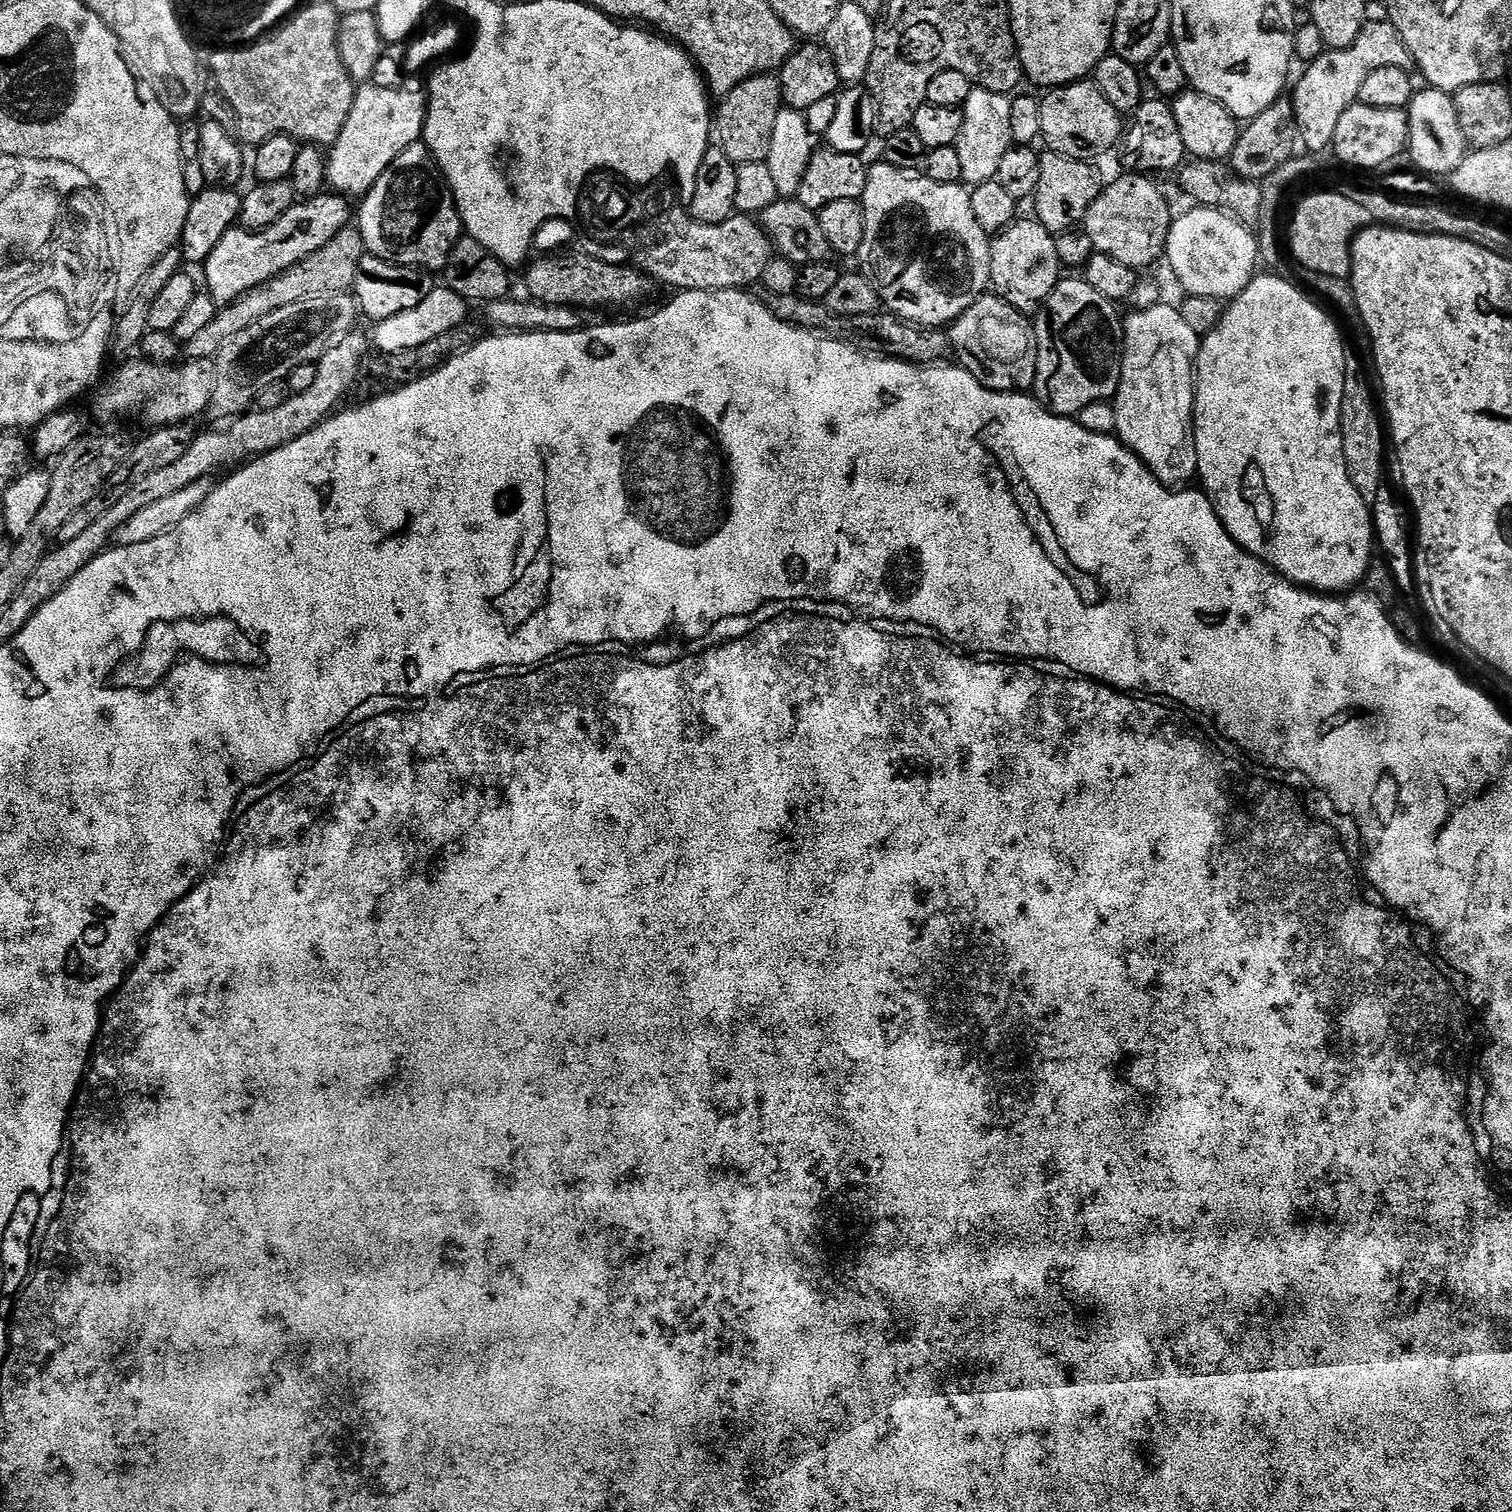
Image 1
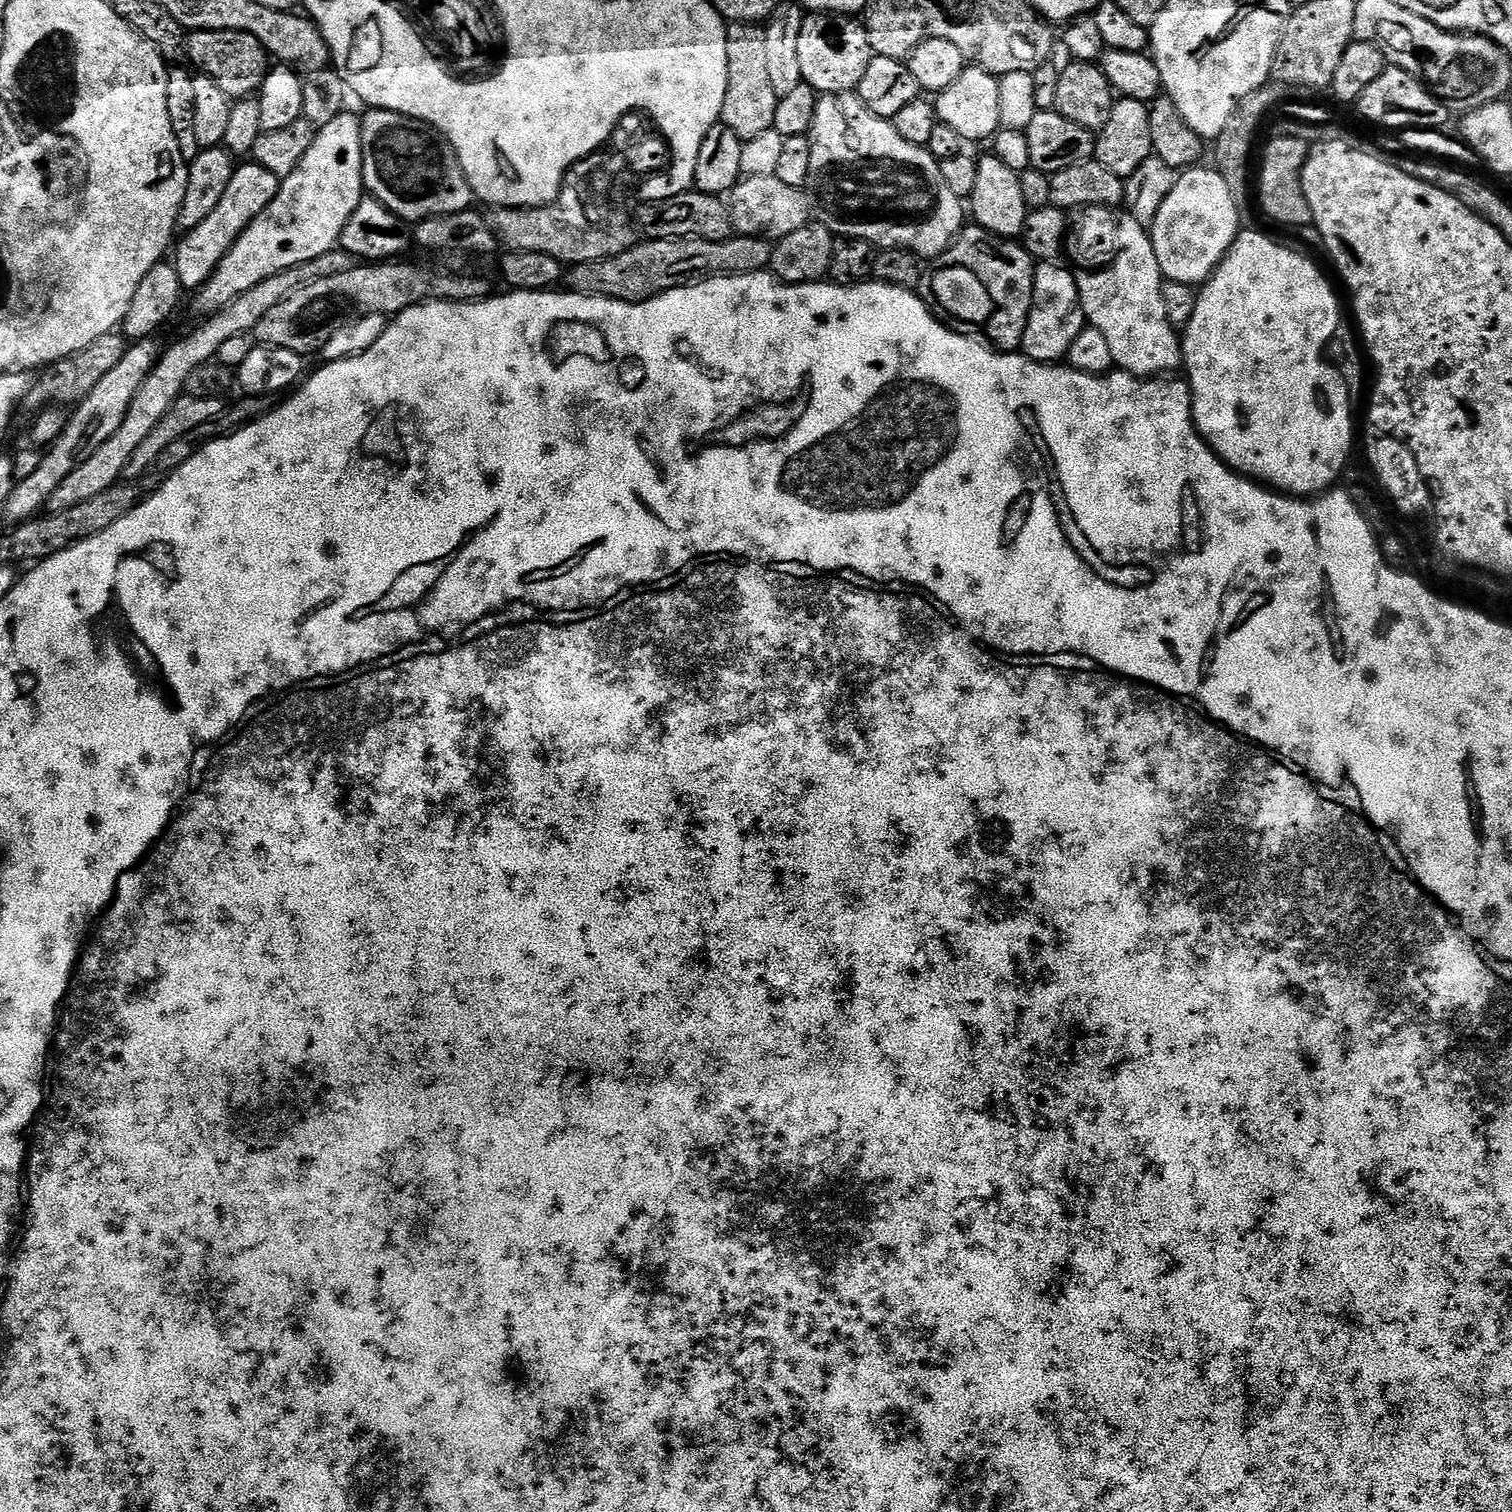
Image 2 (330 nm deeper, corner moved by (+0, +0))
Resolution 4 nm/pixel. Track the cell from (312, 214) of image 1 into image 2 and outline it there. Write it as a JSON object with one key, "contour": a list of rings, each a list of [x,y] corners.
{"contour":[[[244,162],[237,167],[214,214],[210,214],[210,218],[206,218],[202,226],[187,233],[180,245],[175,245],[174,263],[184,289],[199,290],[204,287],[206,281],[216,273],[216,268],[226,258],[226,254],[236,245],[240,235],[266,210],[266,206],[270,206],[270,202],[274,202],[280,182],[281,177],[270,174],[261,164]]]}

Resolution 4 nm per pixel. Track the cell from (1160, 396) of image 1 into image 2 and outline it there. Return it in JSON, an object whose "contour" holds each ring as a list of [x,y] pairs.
{"contour":[[[1129,219],[1119,225],[1119,247],[1116,260],[1107,268],[1079,277],[1080,304],[1084,308],[1084,319],[1091,327],[1102,330],[1106,343],[1110,345],[1113,365],[1117,369],[1141,378],[1156,378],[1161,374],[1171,373],[1168,372],[1171,368],[1181,367],[1182,340],[1168,317],[1164,301],[1166,281],[1158,266],[1158,256],[1154,254],[1151,235],[1138,222]]]}

